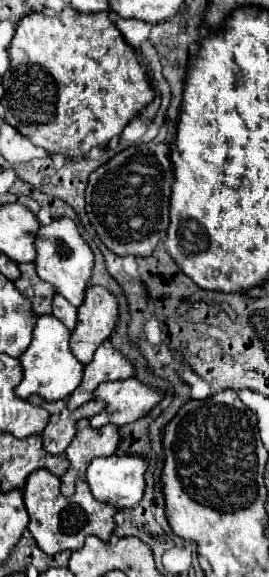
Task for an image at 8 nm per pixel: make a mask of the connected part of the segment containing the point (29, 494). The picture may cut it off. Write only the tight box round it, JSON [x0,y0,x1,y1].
[24,470,116,556]

